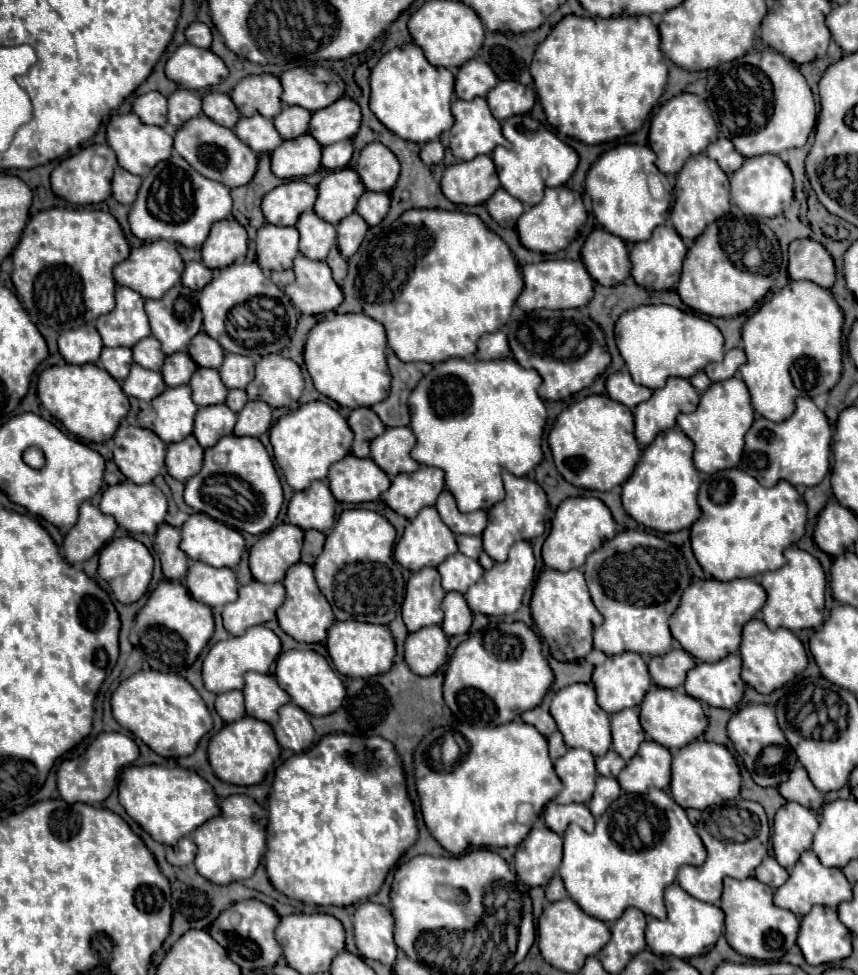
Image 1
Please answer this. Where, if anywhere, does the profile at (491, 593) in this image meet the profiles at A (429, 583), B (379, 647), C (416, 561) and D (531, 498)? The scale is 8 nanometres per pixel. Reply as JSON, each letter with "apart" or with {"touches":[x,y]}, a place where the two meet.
{"A":"apart","B":"apart","C":"apart","D":{"touches":[511,547]}}

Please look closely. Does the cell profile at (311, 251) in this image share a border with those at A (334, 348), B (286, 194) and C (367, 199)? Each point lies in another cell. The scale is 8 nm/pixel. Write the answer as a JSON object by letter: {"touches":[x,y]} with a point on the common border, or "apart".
{"A":"apart","B":{"touches":[300,214]},"C":"apart"}

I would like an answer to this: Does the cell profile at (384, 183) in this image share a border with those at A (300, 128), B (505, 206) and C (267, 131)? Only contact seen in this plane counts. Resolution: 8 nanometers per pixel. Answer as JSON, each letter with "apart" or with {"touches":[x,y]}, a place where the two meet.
{"A":"apart","B":"apart","C":"apart"}

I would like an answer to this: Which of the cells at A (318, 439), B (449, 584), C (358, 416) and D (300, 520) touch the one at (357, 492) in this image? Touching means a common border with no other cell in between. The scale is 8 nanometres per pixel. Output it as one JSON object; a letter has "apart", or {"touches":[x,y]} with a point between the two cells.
{"A":{"touches":[335,462]},"B":"apart","C":{"touches":[359,456]},"D":{"touches":[331,492]}}

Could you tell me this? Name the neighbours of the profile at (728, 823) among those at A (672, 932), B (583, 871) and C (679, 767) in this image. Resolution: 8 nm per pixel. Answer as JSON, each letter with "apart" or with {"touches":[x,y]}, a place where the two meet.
{"A":{"touches":[693,896]},"B":{"touches":[705,857]},"C":{"touches":[720,804]}}

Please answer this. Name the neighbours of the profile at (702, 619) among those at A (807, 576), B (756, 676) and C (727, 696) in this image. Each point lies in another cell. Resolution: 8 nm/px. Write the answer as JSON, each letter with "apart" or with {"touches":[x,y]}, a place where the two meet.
{"A":{"touches":[765,594]},"B":{"touches":[742,630]},"C":{"touches":[717,660]}}

